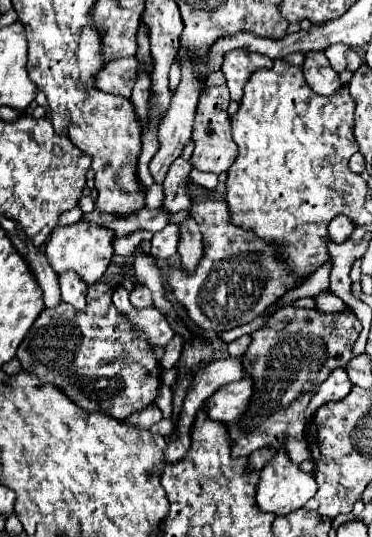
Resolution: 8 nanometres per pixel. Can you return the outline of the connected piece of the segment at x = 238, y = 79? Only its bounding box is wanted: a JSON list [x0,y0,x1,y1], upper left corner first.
[222,48,272,100]

